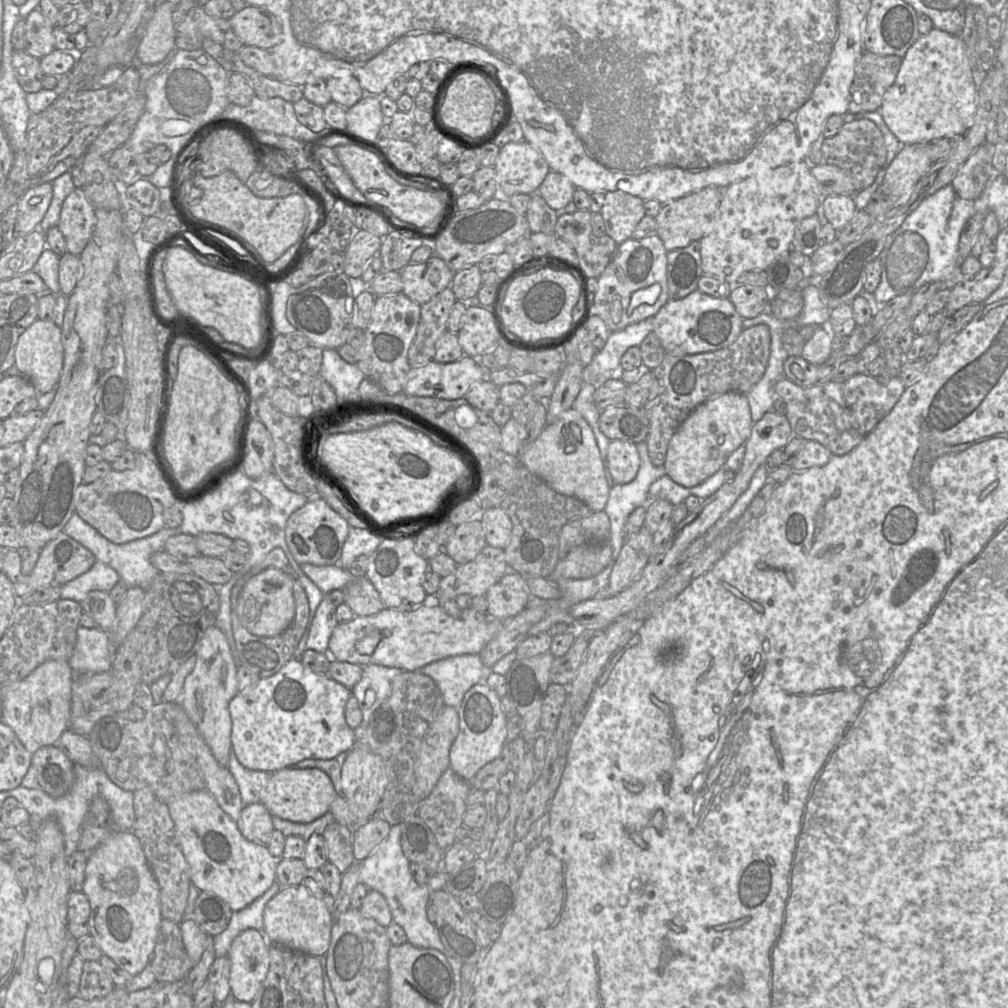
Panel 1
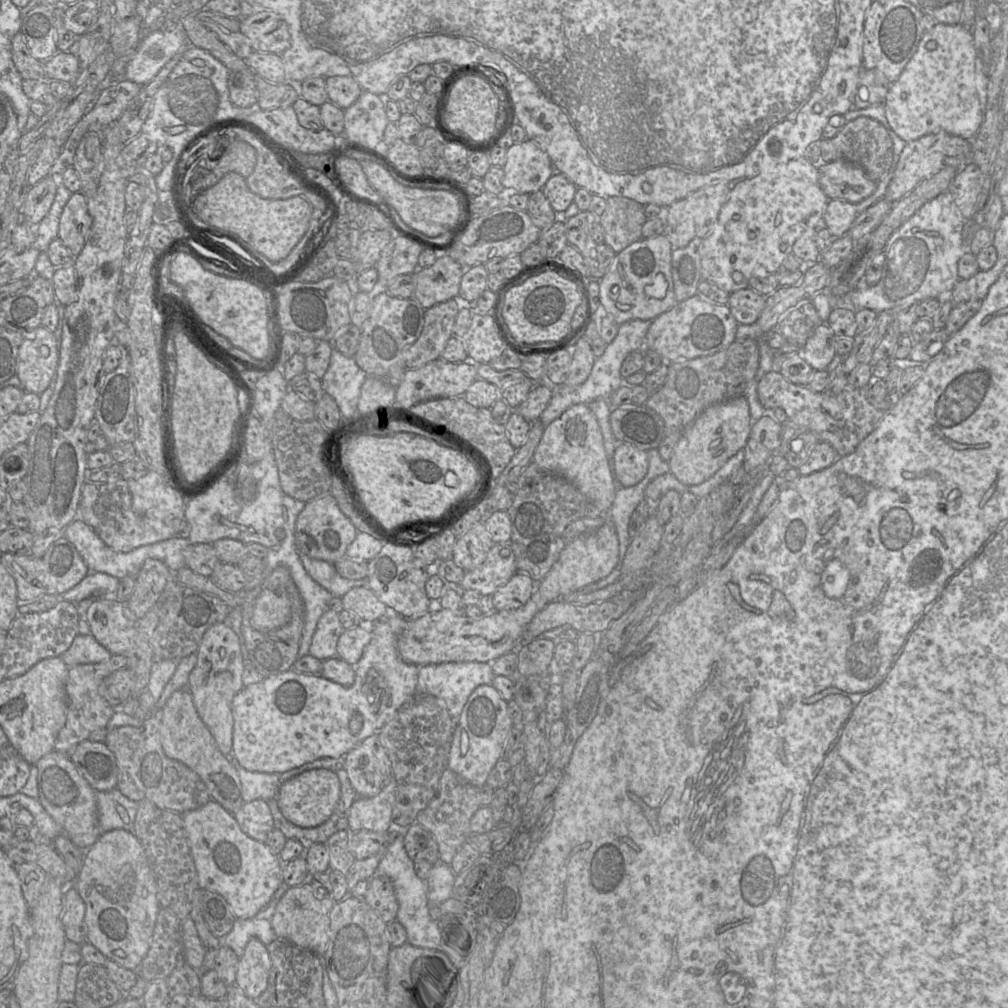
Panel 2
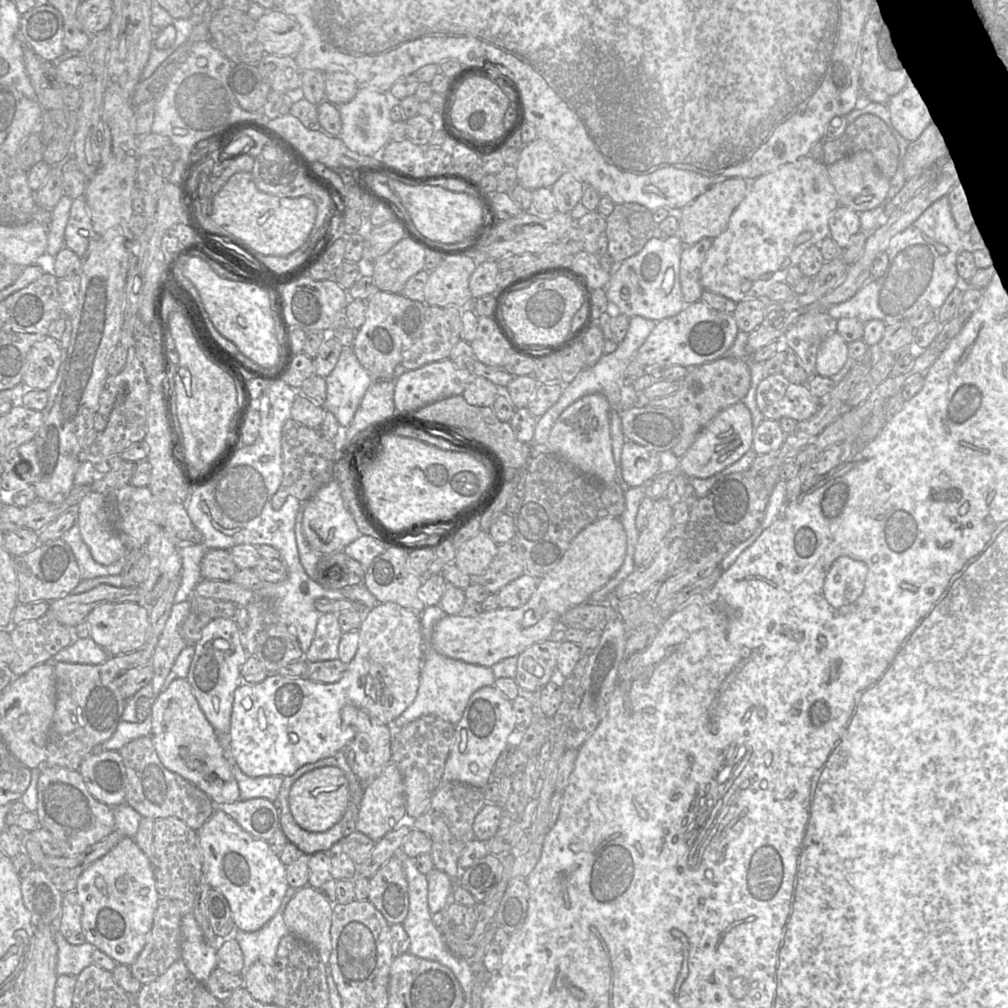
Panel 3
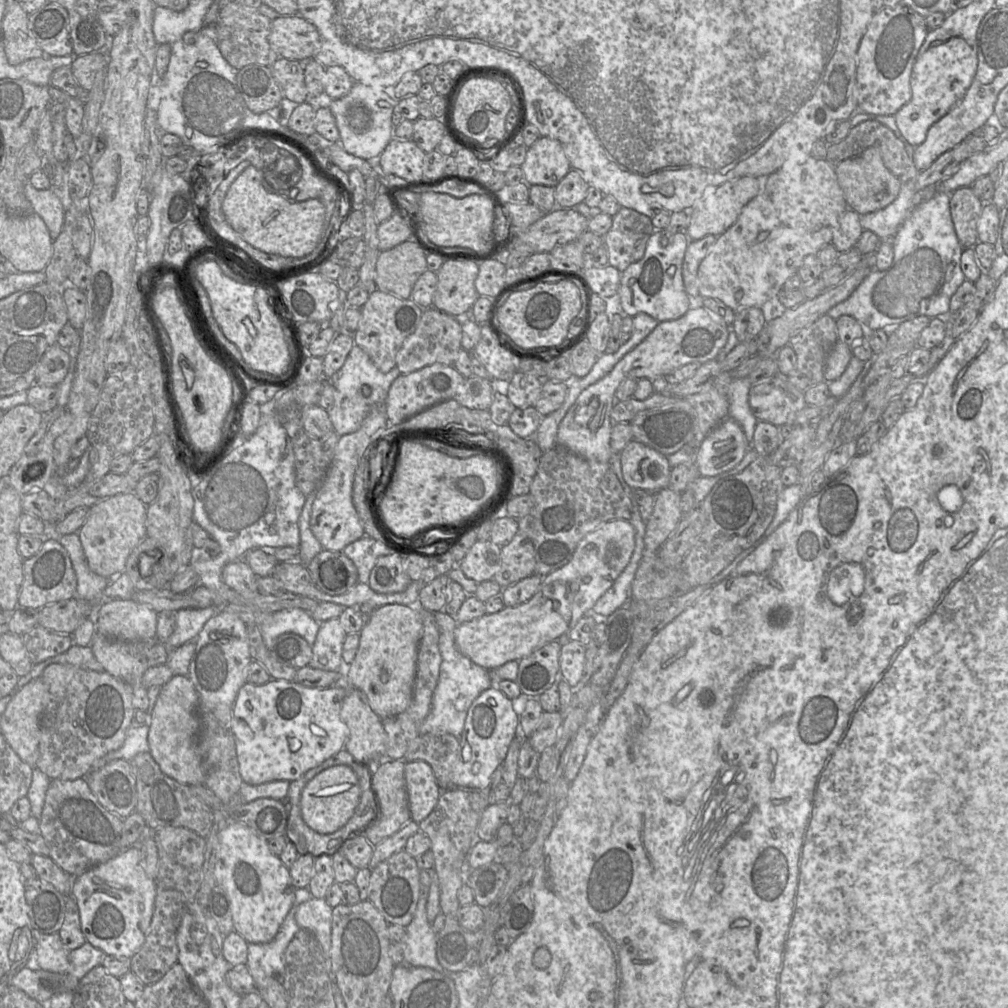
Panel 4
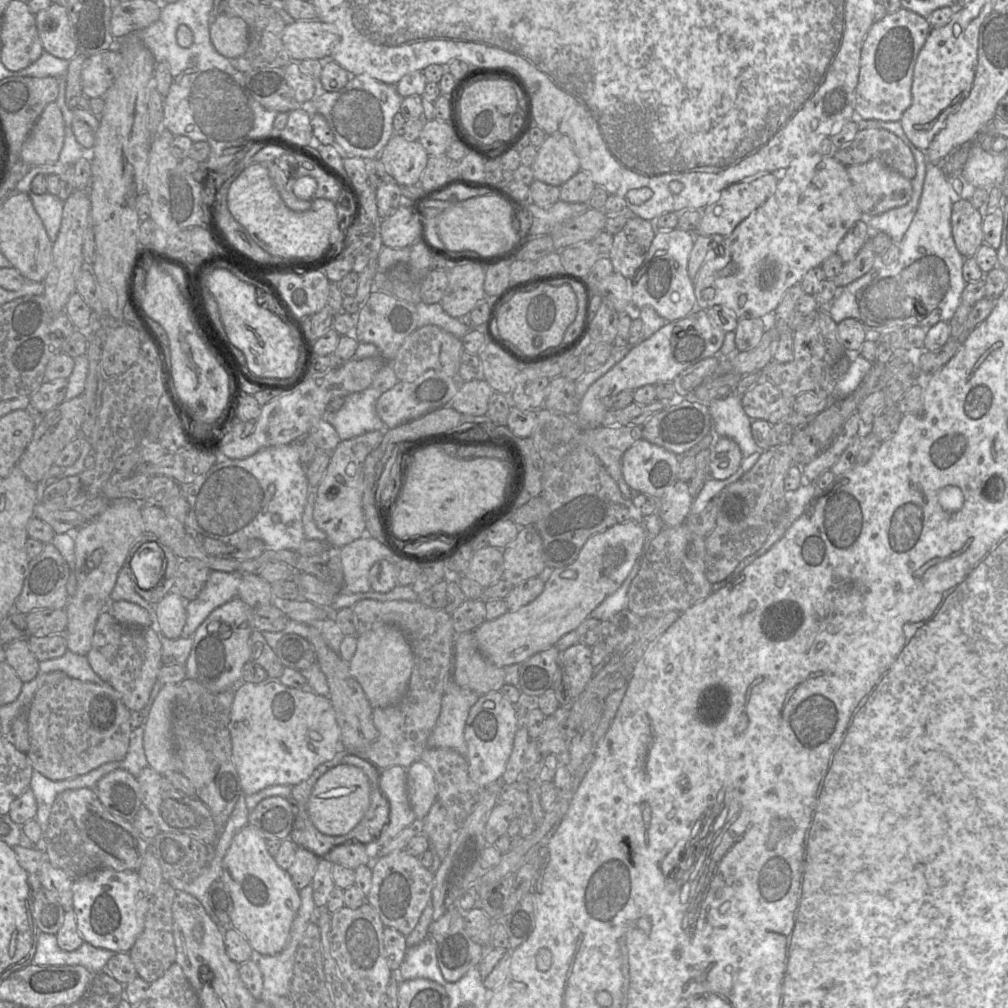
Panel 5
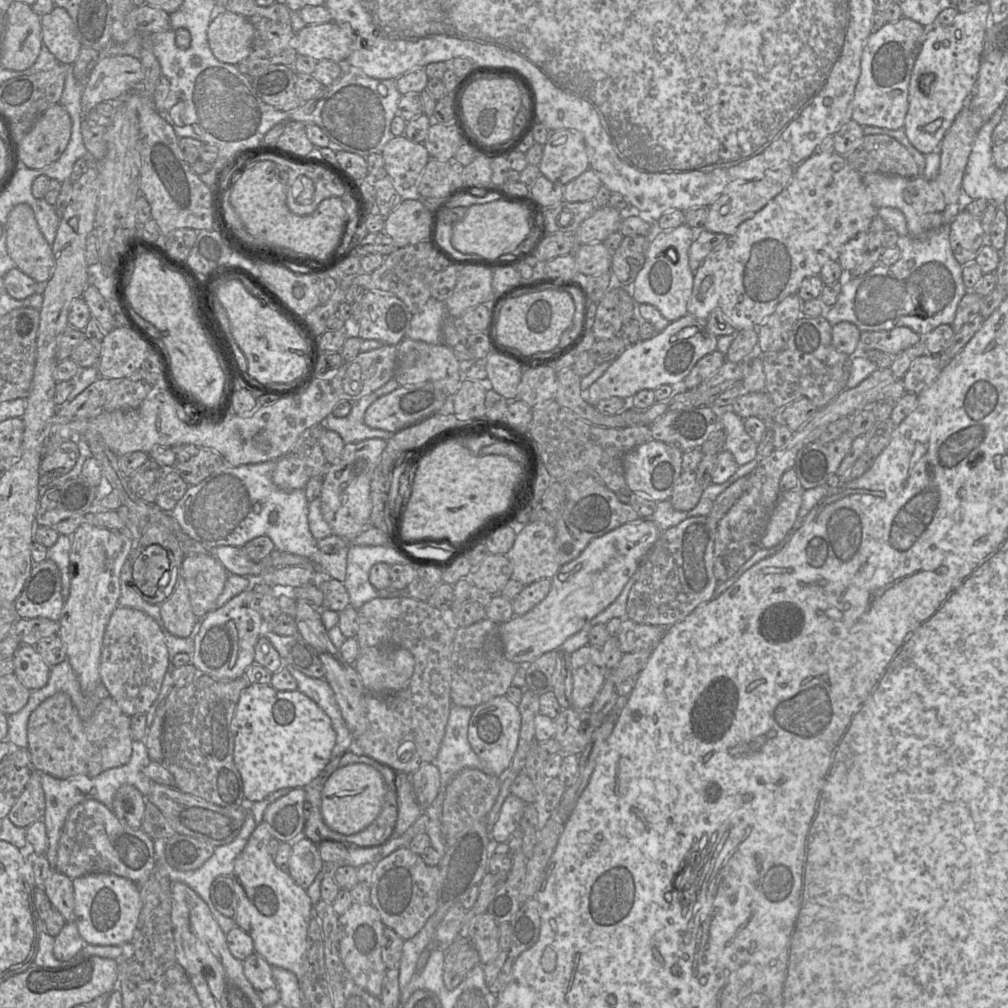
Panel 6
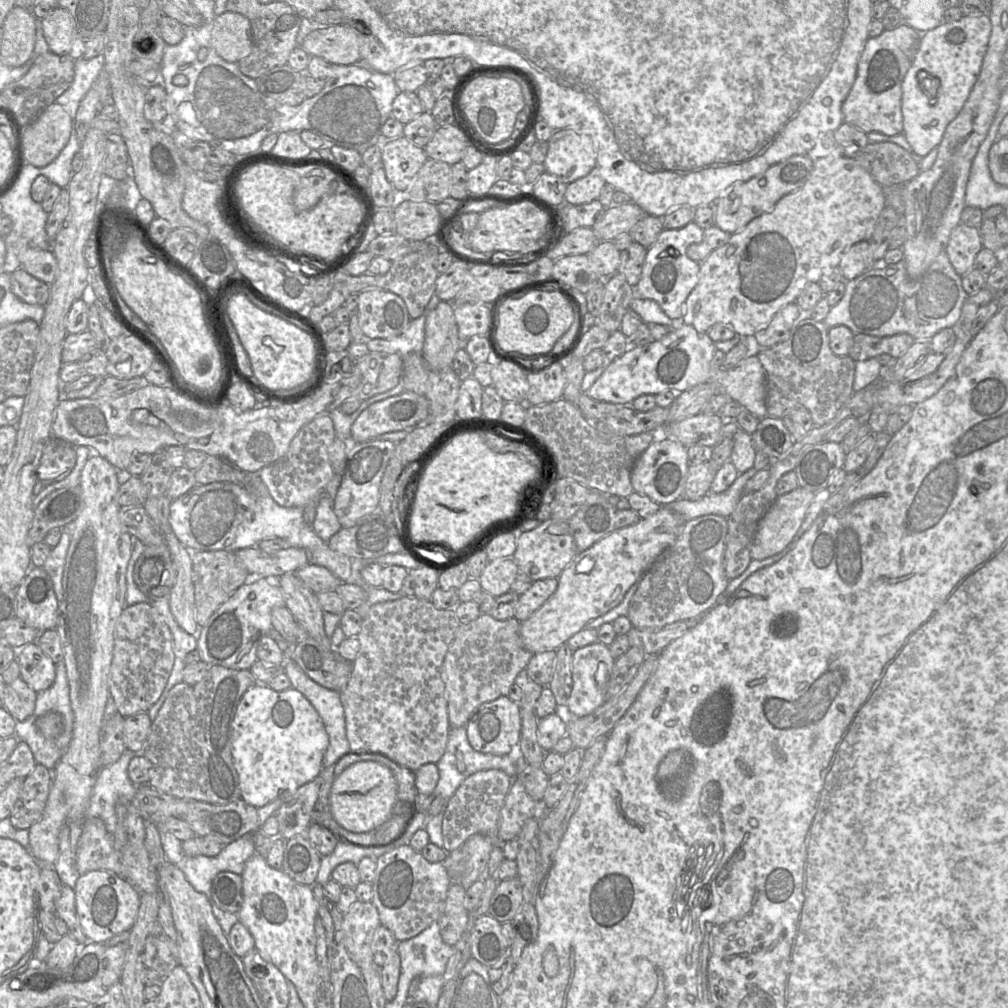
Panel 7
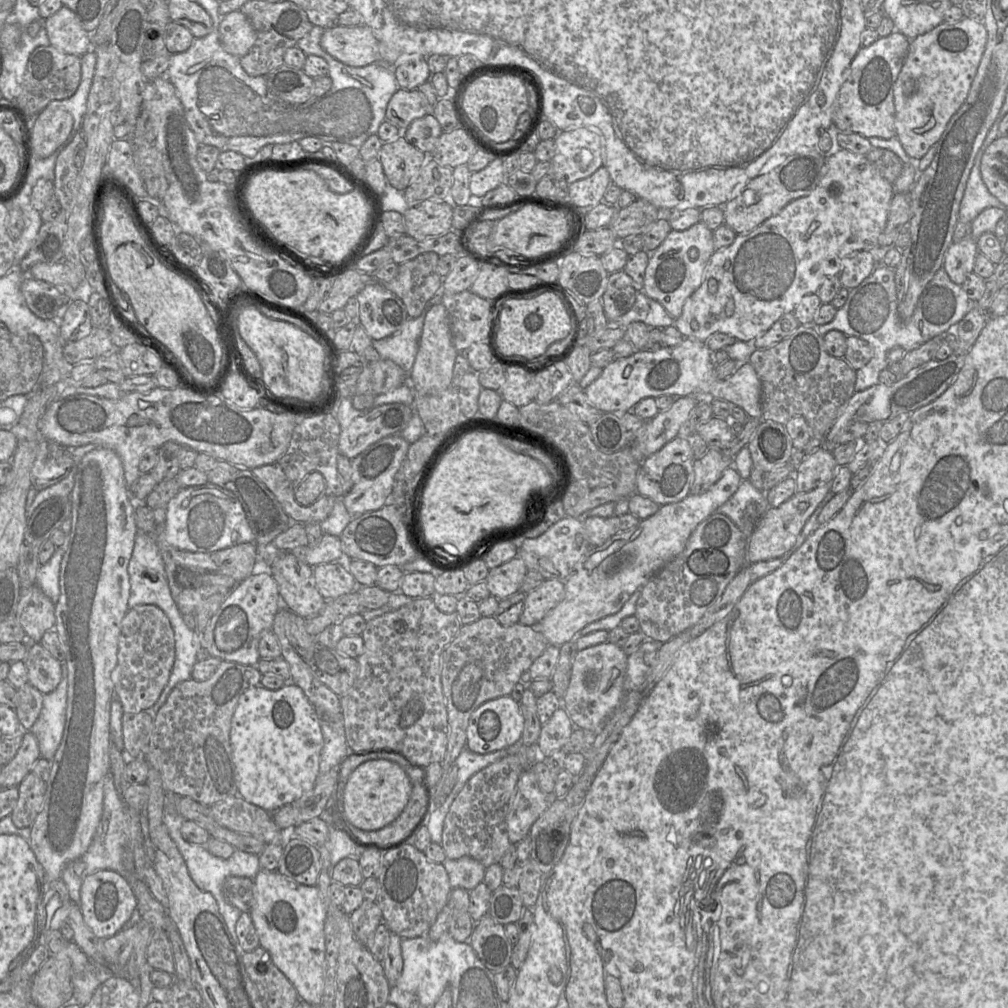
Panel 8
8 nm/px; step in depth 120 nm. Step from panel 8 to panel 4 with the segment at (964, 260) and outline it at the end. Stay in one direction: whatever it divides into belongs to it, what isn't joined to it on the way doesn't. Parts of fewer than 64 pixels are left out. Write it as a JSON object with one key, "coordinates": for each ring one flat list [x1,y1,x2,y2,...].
{"coordinates":[[971,186,961,187,950,195,950,214,958,240,963,248,973,248,979,242,977,222,983,204]]}

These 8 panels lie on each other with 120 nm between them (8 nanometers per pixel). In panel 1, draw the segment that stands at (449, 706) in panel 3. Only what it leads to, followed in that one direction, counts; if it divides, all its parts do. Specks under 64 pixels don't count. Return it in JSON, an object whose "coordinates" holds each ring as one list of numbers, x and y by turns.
{"coordinates":[[464,654,432,662,424,666,420,672,436,683,445,705,458,709,465,693,475,684,485,683,491,670,483,665,479,654]]}

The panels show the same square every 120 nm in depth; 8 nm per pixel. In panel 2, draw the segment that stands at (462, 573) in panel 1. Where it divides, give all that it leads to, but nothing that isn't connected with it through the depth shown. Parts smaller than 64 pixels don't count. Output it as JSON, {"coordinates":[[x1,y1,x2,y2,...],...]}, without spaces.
{"coordinates":[[510,542,494,543,486,560,474,570,465,572,460,587,463,590,477,590,483,596,492,596,515,573,516,559]]}

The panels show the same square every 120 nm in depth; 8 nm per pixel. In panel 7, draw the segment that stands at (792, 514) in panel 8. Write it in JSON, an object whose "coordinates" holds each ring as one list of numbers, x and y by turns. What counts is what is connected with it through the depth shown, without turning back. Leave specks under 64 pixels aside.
{"coordinates":[[797,487,778,496,760,520,751,548,752,560,764,560,783,551,799,530,815,493]]}

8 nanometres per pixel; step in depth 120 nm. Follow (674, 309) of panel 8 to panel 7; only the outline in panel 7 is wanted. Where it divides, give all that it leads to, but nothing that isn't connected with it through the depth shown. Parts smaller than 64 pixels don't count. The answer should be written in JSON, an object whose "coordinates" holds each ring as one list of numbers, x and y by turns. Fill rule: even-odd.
{"coordinates":[[691,221,680,229,663,229,654,244,647,249,641,277,635,288,635,297,654,300,664,313,673,320,681,322,687,297,699,281,700,263,691,260,686,250,694,243,700,243,704,229],[669,248,676,250,676,255,668,253]]}

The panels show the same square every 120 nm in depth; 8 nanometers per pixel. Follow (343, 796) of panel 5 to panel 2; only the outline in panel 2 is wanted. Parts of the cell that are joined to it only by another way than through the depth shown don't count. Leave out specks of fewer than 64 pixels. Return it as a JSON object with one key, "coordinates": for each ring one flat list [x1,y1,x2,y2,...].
{"coordinates":[[319,768,302,772,283,782,276,800,283,816,296,826,312,828,321,825,332,815,341,792,339,777,330,769]]}

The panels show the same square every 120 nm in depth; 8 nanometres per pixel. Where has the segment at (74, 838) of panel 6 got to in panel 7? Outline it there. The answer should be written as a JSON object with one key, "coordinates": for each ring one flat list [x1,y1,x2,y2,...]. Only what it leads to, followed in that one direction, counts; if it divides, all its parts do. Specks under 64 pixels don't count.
{"coordinates":[[85,818,76,849,76,868,80,875,93,870,106,870,128,880,140,893,157,894,158,875,150,862,145,845,128,842,120,850,114,847,114,839,99,818]]}

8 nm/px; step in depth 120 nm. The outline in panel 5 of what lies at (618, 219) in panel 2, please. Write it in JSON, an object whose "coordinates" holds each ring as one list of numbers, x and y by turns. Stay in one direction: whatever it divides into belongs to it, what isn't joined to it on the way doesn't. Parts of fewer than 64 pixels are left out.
{"coordinates":[[630,216,622,230,613,236,608,257,614,271,631,278,643,263,655,234,653,222]]}

